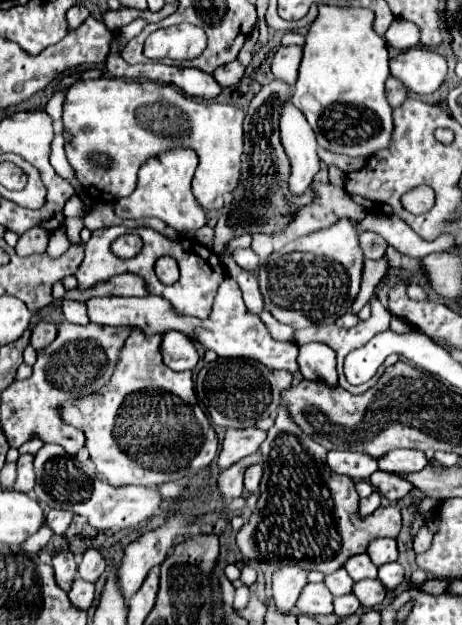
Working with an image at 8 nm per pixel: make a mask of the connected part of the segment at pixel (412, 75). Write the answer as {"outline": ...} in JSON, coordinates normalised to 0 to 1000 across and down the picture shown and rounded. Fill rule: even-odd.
{"outline":[[[896,75],[844,94],[844,120],[870,130],[887,149],[939,149],[965,123],[965,94],[948,85]]]}

